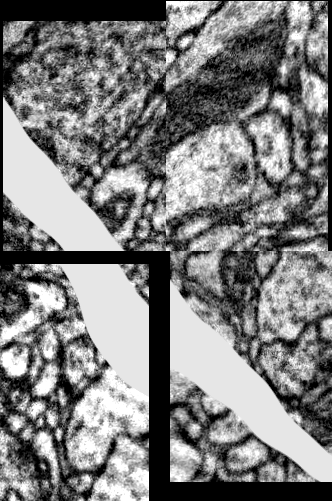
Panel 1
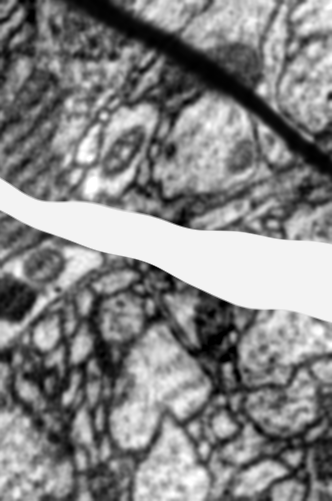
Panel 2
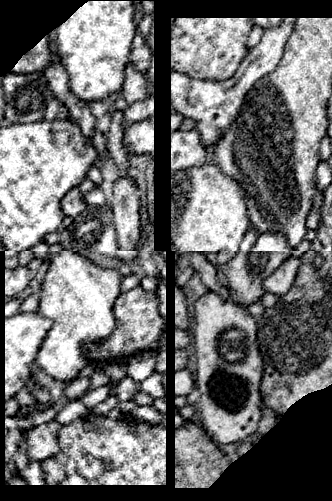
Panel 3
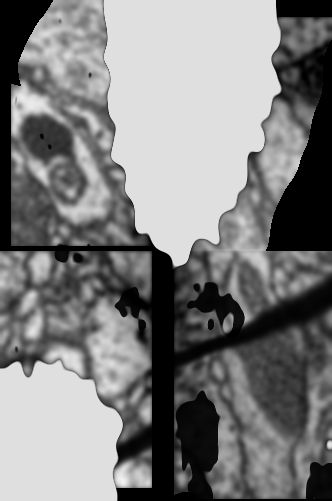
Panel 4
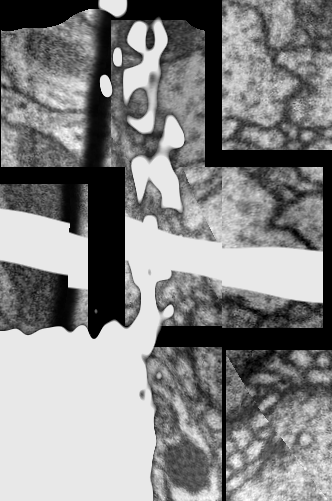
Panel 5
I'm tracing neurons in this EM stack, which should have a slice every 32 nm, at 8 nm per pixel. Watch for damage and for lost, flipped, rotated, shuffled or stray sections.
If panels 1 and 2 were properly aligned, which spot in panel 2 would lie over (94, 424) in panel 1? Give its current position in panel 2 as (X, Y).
(140, 392)

